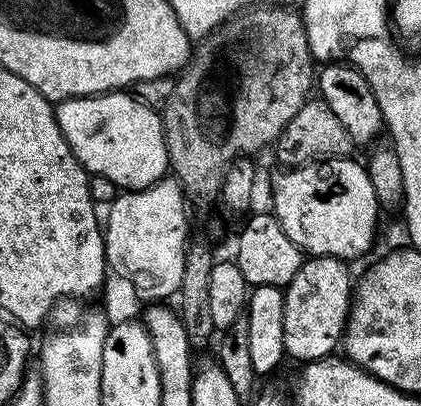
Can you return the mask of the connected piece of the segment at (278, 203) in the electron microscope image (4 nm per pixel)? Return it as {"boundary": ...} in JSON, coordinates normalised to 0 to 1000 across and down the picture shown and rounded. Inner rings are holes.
{"boundary":[[[843,389],[772,392],[732,401],[722,411],[667,419],[656,453],[646,461],[644,527],[679,564],[679,584],[708,603],[724,631],[772,628],[796,638],[838,643],[865,628],[893,589],[893,547],[903,539],[907,512],[893,490],[888,456],[874,433],[872,409],[862,399],[843,401]]]}

